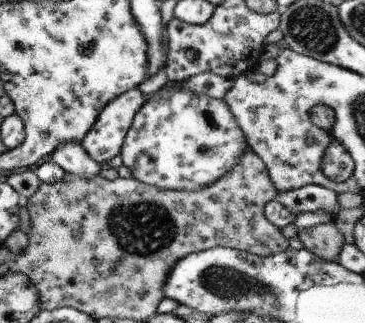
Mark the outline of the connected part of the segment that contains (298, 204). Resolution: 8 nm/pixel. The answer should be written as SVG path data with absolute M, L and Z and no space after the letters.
M307 185L300 189L278 193L275 199L297 215L306 212L327 211L335 218L341 210L337 196L338 194L331 189L319 185Z

